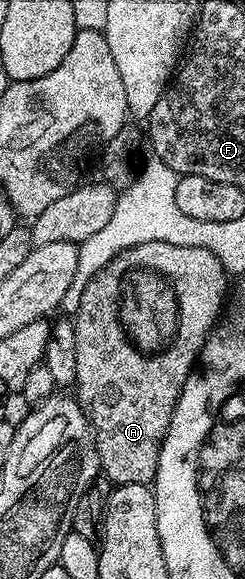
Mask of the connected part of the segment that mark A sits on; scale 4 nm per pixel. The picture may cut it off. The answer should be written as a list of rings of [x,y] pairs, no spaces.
[[[146,242],[130,246],[129,249],[117,254],[101,273],[94,274],[87,282],[87,287],[81,296],[81,304],[73,316],[75,347],[77,348],[77,376],[73,390],[77,395],[79,405],[83,407],[87,421],[91,423],[95,436],[95,447],[99,453],[99,465],[108,483],[115,486],[125,484],[146,486],[154,483],[159,453],[163,447],[163,437],[167,435],[179,393],[183,390],[185,380],[190,376],[191,371],[196,369],[199,354],[203,351],[204,344],[207,343],[207,337],[211,335],[224,313],[223,297],[227,294],[227,278],[229,279],[228,271],[219,263],[218,256],[209,252],[204,246],[178,246],[168,242]]]

